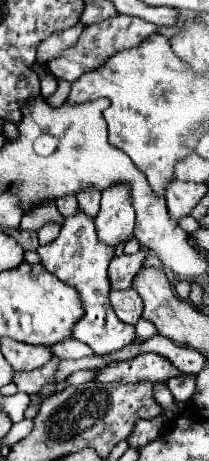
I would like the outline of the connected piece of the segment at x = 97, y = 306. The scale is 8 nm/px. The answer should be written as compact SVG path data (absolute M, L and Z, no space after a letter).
M75 211L75 215L65 217L61 225L61 233L55 241L47 245L37 247L37 255L41 257L41 263L45 269L49 269L55 277L59 277L63 283L71 285L81 299L85 315L73 325L71 337L87 343L95 353L113 353L123 349L135 339L135 325L127 325L119 321L115 315L111 303L109 303L109 279L107 279L107 267L115 255L113 247L105 247L97 239L95 221L85 215L85 211Z

